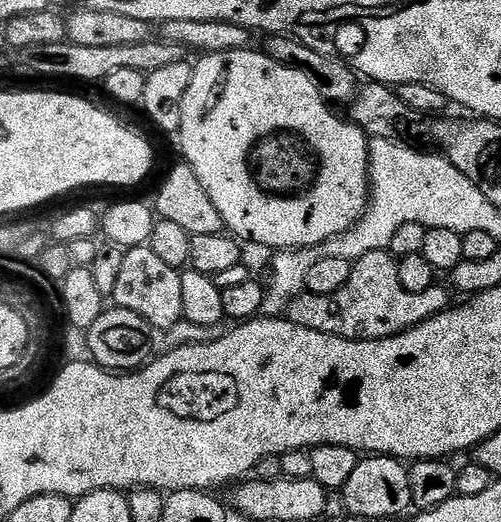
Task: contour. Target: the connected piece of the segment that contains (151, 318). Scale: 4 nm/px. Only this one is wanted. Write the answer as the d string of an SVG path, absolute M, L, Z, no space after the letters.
M149 246L128 248L112 300L117 307L132 310L132 314L140 314L140 318L144 318L144 322L154 329L167 330L182 320L184 301L181 281L182 272L152 254Z

